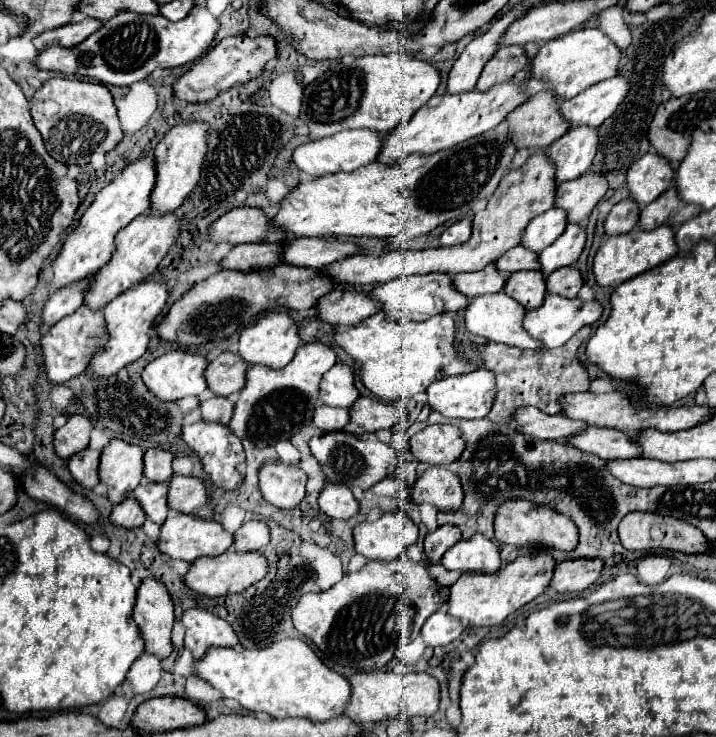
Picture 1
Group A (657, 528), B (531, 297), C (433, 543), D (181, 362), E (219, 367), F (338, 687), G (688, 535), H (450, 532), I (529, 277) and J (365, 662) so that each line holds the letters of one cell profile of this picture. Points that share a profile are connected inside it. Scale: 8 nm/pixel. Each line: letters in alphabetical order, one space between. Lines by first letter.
A G
B I
C H
D
E
F
J

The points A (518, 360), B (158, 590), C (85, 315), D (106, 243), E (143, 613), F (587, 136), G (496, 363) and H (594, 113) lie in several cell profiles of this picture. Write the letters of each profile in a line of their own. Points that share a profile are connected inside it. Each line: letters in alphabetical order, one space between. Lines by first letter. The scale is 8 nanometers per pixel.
A G
B E
C
D
F
H

